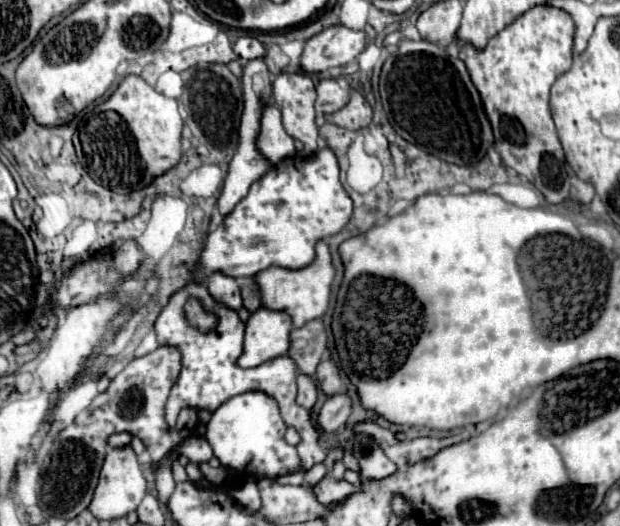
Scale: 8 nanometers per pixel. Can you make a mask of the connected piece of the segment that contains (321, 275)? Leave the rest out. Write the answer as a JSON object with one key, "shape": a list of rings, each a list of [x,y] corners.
{"shape":[[[319,241],[315,247],[315,261],[311,265],[303,269],[265,269],[263,273],[257,273],[253,281],[259,287],[261,307],[291,313],[293,325],[303,327],[307,321],[313,321],[325,315],[329,307],[329,293],[331,293],[333,277],[335,277],[335,269],[331,263],[329,247],[325,241]]]}

